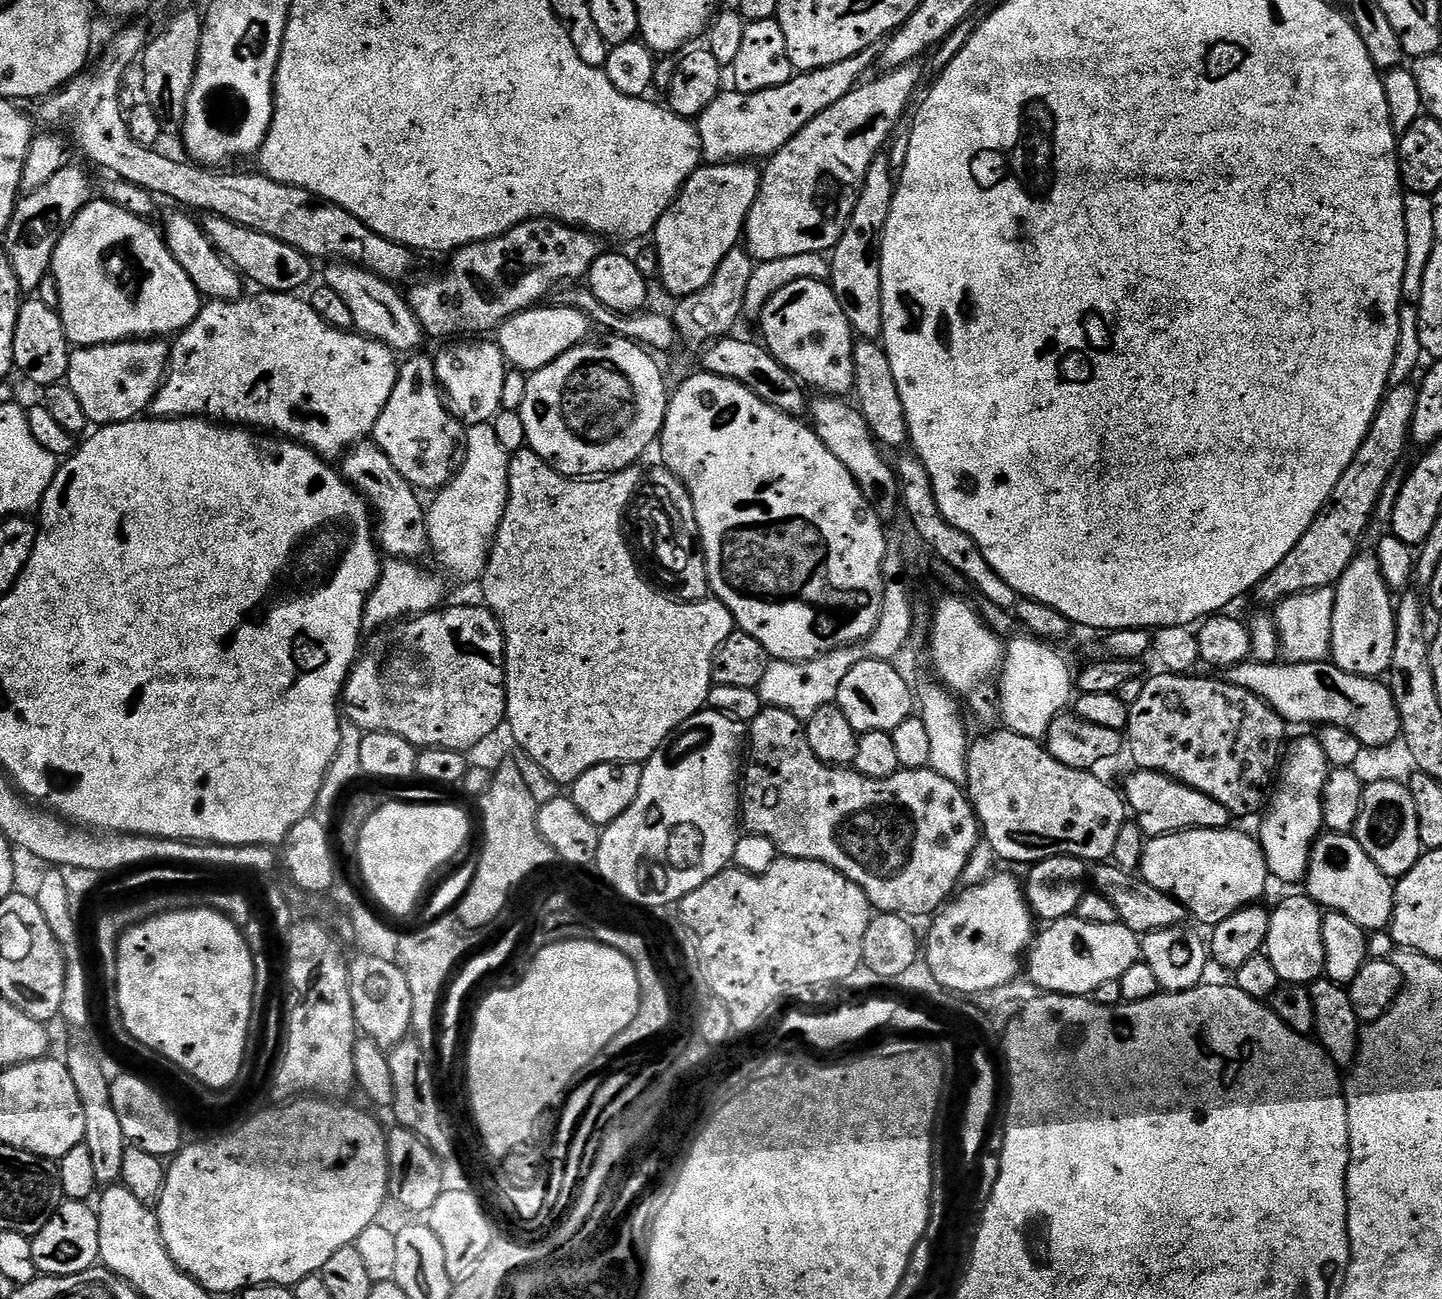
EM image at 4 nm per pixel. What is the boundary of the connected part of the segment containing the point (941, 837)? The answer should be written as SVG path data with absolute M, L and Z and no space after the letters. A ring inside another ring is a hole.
M761 707L759 714L750 722L749 728L752 729L749 732L747 729L746 732L746 767L742 772L742 824L751 835L770 838L770 842L776 844L777 853L781 857L790 860L822 862L838 870L864 891L866 898L872 903L877 913L893 912L909 918L928 915L931 917L949 903L950 897L957 891L956 883L959 885L963 881L966 866L977 845L982 842L980 821L976 819L976 811L972 809L967 791L961 785L950 782L950 778L942 778L942 774L938 774L930 767L901 768L899 772L890 774L890 778L875 780L858 774L848 766L824 764L814 754L814 750L810 750L808 734L802 727L802 721L781 708Z

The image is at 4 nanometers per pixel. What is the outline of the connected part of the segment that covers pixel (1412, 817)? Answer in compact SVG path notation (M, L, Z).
M1378 781L1364 785L1364 801L1358 814L1358 822L1354 829L1356 841L1370 854L1370 862L1382 870L1389 878L1406 875L1420 861L1422 849L1418 838L1418 810L1414 807L1414 794L1410 794L1407 783L1402 781Z

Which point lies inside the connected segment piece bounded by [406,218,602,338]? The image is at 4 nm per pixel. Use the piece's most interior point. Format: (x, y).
(486, 283)

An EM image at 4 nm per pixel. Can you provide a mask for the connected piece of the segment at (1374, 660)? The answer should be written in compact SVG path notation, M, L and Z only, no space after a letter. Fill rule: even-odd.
M1357 555L1335 584L1334 622L1330 660L1342 670L1359 676L1380 678L1387 673L1394 658L1396 609L1394 592L1382 578L1375 555Z

